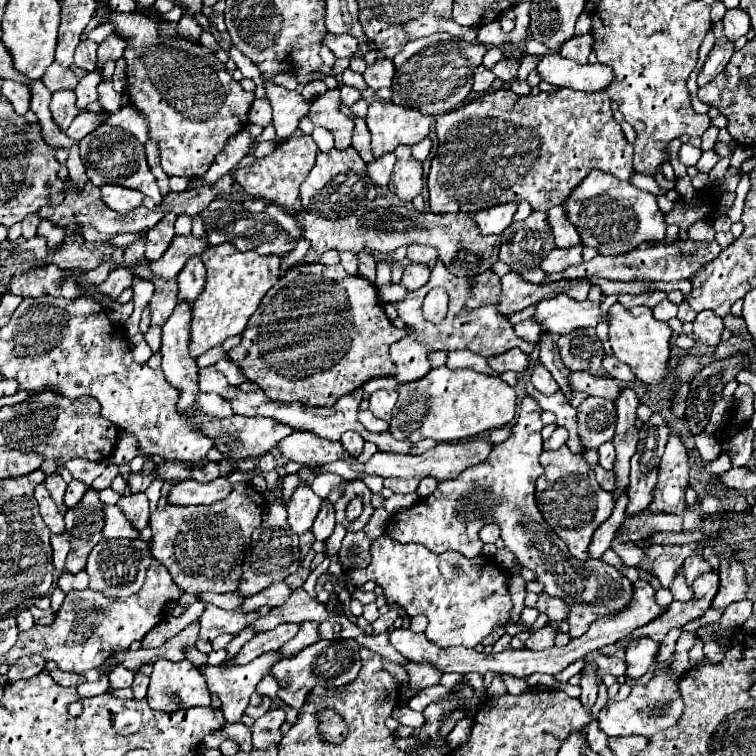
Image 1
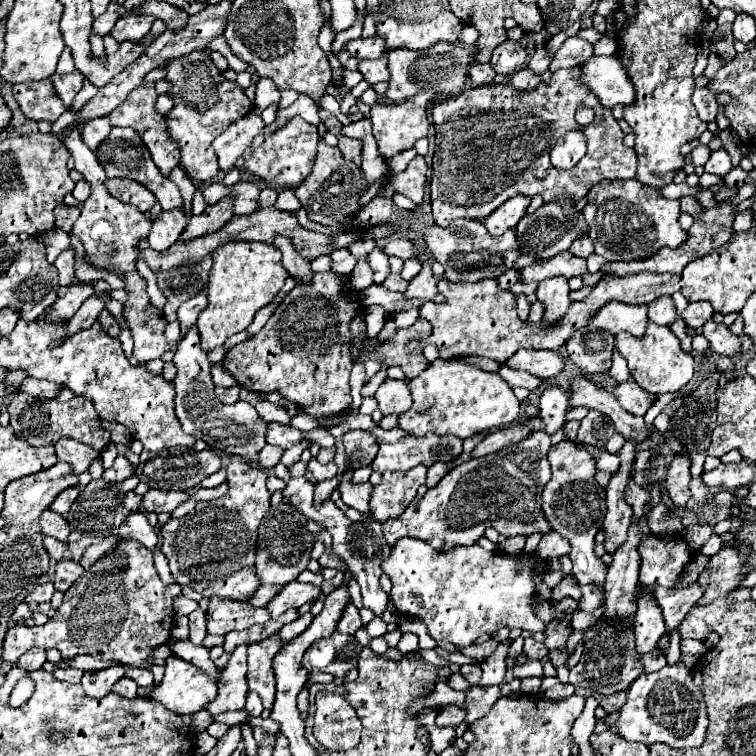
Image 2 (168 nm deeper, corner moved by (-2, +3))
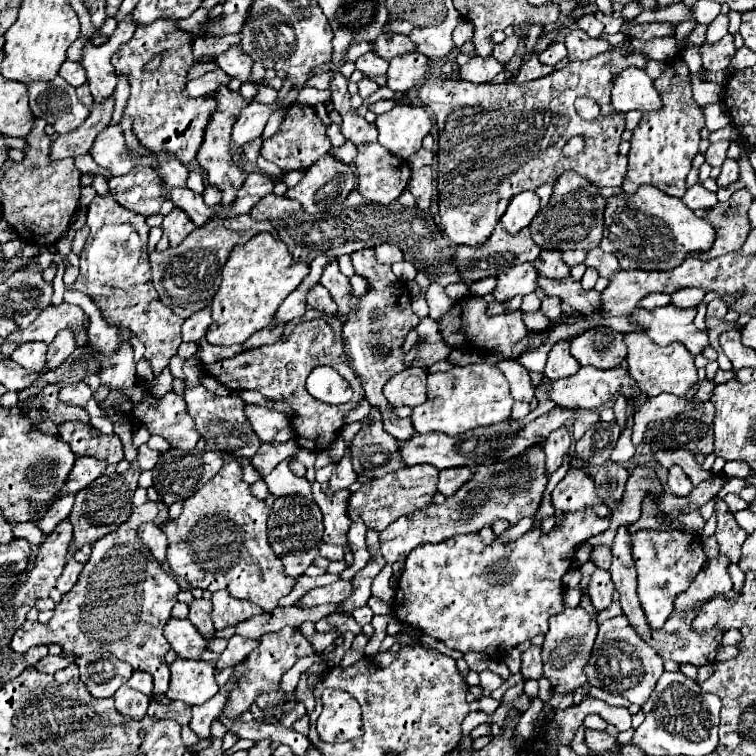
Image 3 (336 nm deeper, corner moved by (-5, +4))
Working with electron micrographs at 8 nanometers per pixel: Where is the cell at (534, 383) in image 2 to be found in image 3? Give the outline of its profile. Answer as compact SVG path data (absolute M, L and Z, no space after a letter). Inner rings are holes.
M619 365L615 369L595 369L595 367L581 367L575 375L551 381L551 399L561 407L579 407L579 409L597 409L609 401L615 401L617 395L623 395L627 401L633 403L635 411L639 405L647 401L647 395L639 391L635 379L629 377L627 367Z

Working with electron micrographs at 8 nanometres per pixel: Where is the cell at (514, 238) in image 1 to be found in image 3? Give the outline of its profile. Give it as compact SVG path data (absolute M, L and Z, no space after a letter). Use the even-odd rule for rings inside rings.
M565 171L553 189L553 195L545 207L539 209L533 223L529 225L531 237L541 249L595 249L603 239L603 207L607 199L599 193L599 187L577 175L575 171Z

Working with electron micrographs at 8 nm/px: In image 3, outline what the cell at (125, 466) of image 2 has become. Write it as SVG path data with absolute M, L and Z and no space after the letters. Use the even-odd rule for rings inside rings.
M147 443L145 445L141 445L139 447L139 465L141 465L141 469L145 471L145 469L153 469L155 467L155 463L159 461L159 457L161 457L161 453L159 451L153 451L153 449L149 449L147 447Z

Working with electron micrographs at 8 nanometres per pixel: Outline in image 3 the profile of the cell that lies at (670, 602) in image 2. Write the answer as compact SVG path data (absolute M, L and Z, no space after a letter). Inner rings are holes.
M719 553L717 559L707 561L707 565L703 567L703 571L689 585L689 589L675 599L675 611L691 609L699 601L711 599L713 595L725 595L727 591L731 591L733 583L731 583L729 571L727 571L729 565L731 565L729 557L725 557L721 553Z

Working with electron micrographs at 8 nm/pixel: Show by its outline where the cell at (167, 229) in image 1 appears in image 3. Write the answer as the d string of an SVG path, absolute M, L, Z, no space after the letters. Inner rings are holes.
M175 209L169 215L165 215L161 229L169 237L169 245L177 247L195 229L195 225L191 223L191 219L181 209Z

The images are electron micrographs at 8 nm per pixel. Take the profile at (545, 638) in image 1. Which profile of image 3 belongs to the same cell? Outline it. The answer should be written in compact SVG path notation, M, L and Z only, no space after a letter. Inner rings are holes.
M529 647L525 653L523 653L523 665L521 665L521 675L523 679L535 679L539 681L541 675L543 675L543 663L541 663L541 647Z

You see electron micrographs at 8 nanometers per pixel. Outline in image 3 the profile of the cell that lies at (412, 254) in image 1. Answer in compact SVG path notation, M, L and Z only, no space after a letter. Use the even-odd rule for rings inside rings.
M383 243L383 245L377 245L375 247L375 255L377 255L377 261L379 263L387 263L387 265L393 265L397 261L403 261L403 253L399 247L391 245L391 243Z

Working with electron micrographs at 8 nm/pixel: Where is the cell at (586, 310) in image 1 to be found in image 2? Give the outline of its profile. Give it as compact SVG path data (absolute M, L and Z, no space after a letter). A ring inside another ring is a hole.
M614 300L612 304L604 304L604 308L596 312L596 316L592 316L588 326L596 330L606 330L610 334L626 330L632 336L642 336L646 330L646 322L648 322L646 306L632 306Z

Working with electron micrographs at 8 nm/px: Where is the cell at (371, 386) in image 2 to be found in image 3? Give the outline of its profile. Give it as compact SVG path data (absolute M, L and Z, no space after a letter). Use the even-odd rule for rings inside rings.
M376 407L363 419L363 427L353 439L351 461L355 473L363 477L383 477L407 467L399 459L399 441L383 429L383 419Z

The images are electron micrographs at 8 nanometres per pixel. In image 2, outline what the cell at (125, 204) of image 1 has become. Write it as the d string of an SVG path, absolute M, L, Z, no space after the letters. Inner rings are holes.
M128 178L106 180L106 188L116 200L124 204L132 204L140 212L148 212L156 202L156 196L136 180L128 180Z

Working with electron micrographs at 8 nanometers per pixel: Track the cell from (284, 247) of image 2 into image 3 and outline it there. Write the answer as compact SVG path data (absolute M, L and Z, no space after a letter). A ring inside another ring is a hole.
M317 283L317 285L309 291L309 295L307 295L307 305L309 305L311 309L321 311L321 313L327 315L327 317L331 317L331 315L339 315L335 301L331 299L329 291L327 291L321 283Z

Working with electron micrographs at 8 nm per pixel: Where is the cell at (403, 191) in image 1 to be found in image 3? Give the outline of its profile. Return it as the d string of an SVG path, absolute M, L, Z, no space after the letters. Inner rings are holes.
M421 167L413 171L409 181L409 191L413 193L419 209L429 209L431 205L431 191L433 191L433 177L431 167Z

